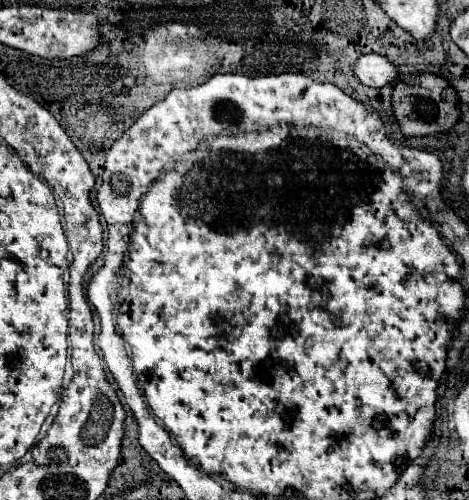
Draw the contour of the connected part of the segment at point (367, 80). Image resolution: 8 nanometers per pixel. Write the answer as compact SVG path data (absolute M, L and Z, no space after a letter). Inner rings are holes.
M363 55L355 63L355 75L363 85L369 87L385 87L389 83L399 81L399 69L381 55Z

